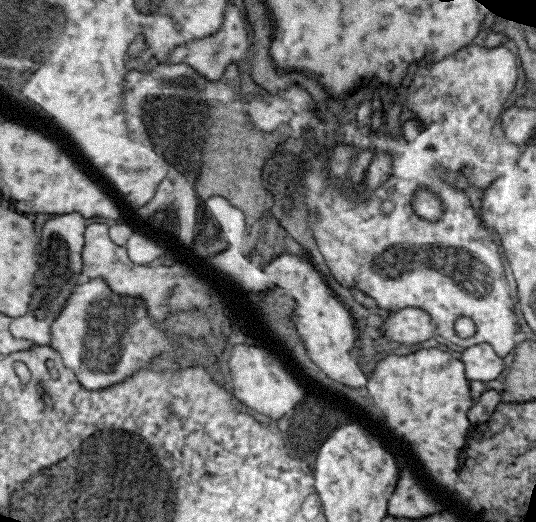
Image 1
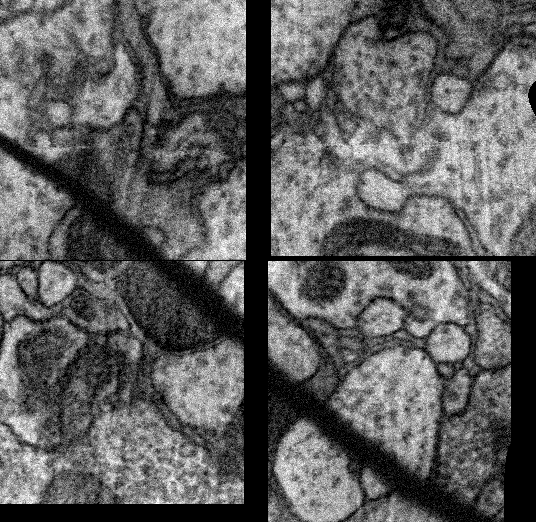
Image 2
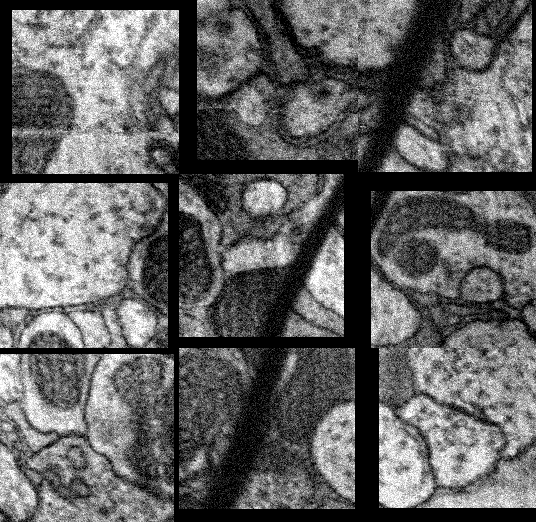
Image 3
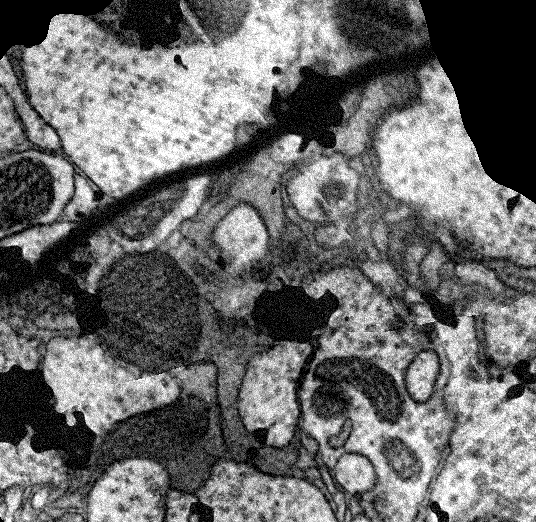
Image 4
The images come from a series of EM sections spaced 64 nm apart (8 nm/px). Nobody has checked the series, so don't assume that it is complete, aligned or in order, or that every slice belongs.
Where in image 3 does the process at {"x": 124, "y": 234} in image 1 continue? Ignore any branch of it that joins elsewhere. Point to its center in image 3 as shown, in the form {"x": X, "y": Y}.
{"x": 152, "y": 413}

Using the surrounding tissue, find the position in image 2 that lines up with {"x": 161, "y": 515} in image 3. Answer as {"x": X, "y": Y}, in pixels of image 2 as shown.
{"x": 52, "y": 483}

